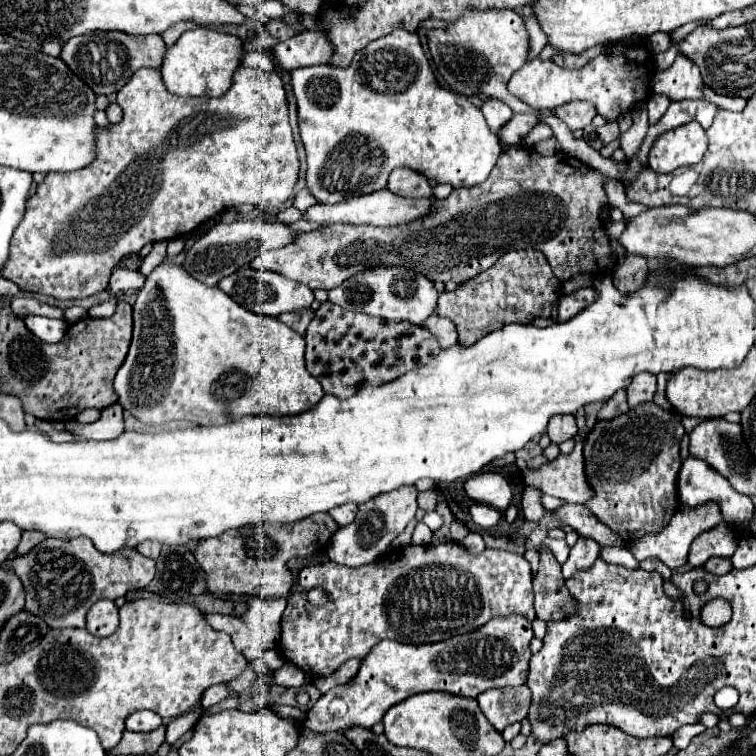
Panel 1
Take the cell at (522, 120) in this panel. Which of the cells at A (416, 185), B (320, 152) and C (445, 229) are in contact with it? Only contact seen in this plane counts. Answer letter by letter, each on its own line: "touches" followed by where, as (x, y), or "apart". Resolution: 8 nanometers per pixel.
A: apart
B: touches (499, 140)
C: touches (512, 145)

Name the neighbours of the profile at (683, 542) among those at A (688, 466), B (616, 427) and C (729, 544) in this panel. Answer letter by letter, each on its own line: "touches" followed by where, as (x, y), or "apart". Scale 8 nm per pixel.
A: touches (706, 502)
B: touches (655, 532)
C: touches (697, 536)

